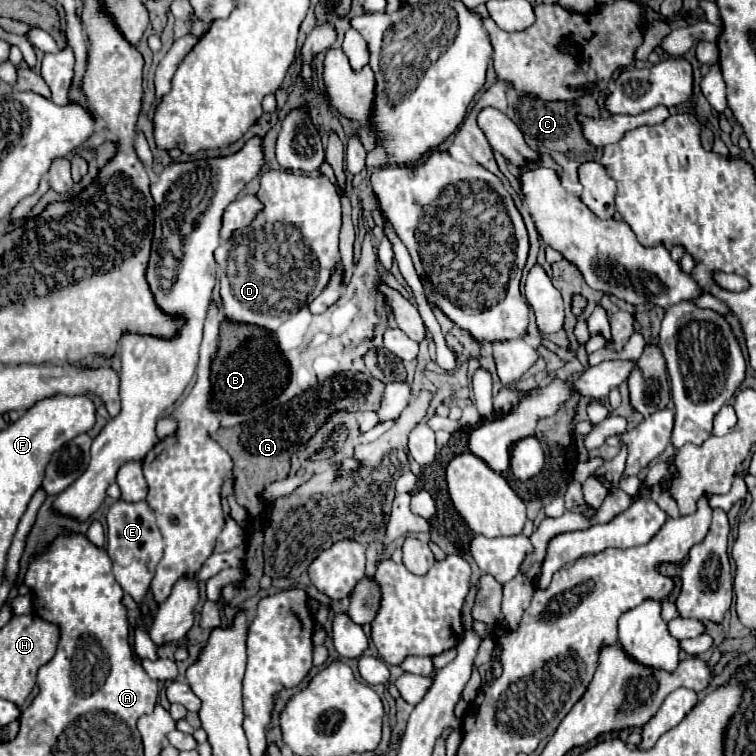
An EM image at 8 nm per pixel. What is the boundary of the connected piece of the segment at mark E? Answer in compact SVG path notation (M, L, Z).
M117 501L107 513L107 553L113 561L113 573L125 593L129 593L137 603L145 597L149 583L155 575L155 567L163 555L163 541L157 525L157 515L149 503L137 501Z

